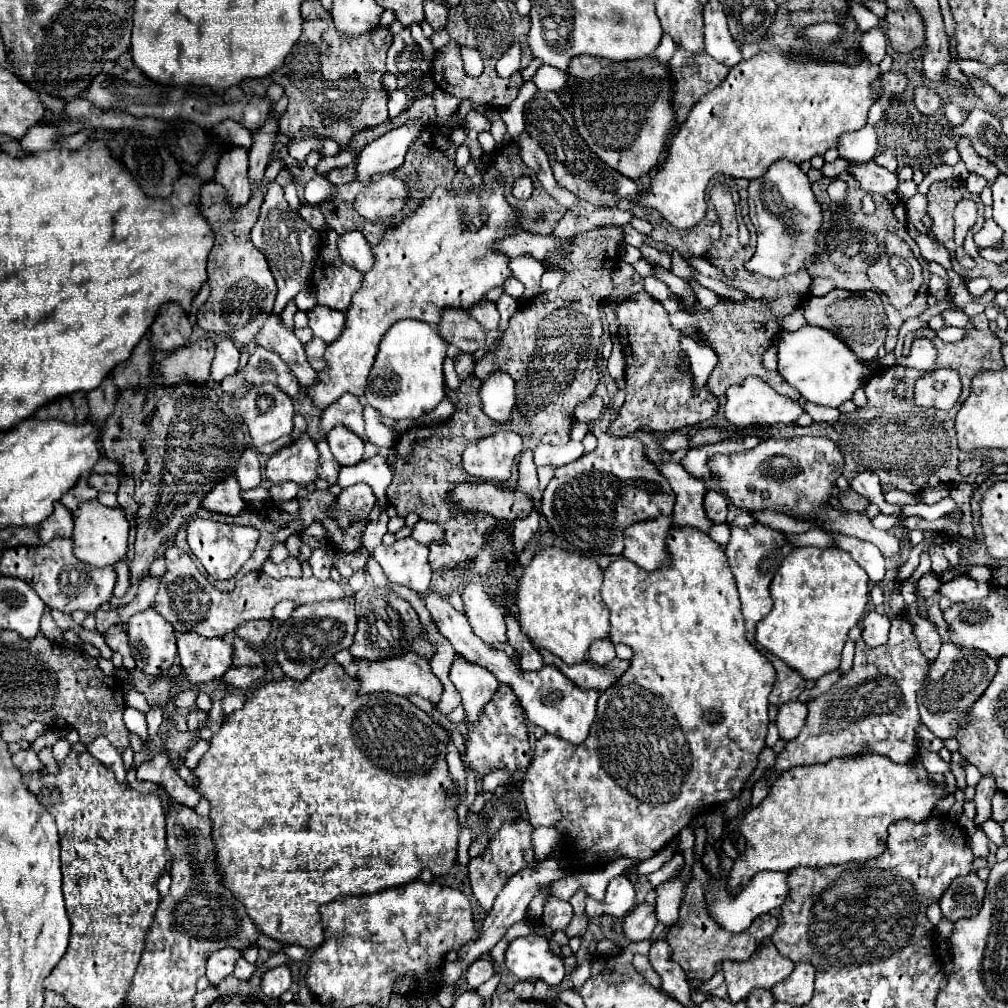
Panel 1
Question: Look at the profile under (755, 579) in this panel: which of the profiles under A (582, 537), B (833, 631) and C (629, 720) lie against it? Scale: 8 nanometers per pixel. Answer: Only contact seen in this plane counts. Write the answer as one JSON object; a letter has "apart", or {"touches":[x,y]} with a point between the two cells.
{"A":"apart","B":{"touches":[770,594]},"C":{"touches":[738,595]}}

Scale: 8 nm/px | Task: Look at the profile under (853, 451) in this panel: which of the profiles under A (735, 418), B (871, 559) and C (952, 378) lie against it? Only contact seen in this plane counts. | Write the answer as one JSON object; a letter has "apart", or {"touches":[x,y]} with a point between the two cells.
{"A":{"touches":[780,423]},"B":"apart","C":{"touches":[926,407]}}

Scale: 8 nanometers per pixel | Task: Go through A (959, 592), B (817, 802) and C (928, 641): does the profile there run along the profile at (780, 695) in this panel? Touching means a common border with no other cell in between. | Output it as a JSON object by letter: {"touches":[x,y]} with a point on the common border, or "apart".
{"A":"apart","B":"apart","C":"apart"}

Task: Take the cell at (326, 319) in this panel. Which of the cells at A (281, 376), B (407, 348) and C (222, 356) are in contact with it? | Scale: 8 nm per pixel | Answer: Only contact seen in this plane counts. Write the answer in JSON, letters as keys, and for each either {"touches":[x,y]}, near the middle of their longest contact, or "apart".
{"A":"apart","B":"apart","C":"apart"}

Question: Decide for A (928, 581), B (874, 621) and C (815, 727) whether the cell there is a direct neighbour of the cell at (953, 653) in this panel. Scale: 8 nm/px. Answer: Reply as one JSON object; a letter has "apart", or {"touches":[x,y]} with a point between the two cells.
{"A":"apart","B":"apart","C":{"touches":[919,690]}}

